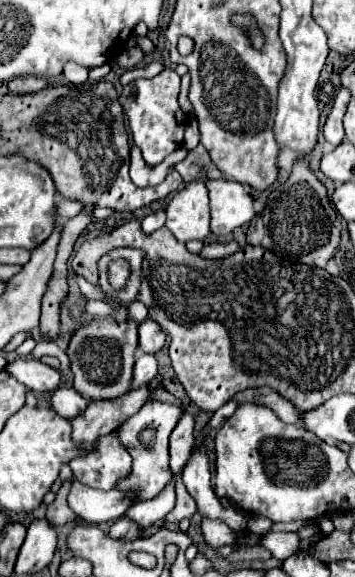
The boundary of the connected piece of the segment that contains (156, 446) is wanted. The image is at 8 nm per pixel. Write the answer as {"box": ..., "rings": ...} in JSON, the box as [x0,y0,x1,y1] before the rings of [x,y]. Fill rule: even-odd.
{"box":[117,401,181,503],"rings":[[[153,401],[153,403],[143,405],[139,413],[129,417],[117,429],[121,443],[125,443],[125,449],[133,457],[131,473],[125,479],[121,479],[121,483],[117,483],[117,489],[125,491],[125,495],[129,495],[129,499],[133,503],[157,497],[161,493],[161,489],[165,489],[165,485],[173,477],[171,469],[169,469],[169,445],[167,445],[169,441],[167,439],[169,439],[169,433],[173,431],[173,427],[177,425],[179,417],[181,417],[181,407]]]}

